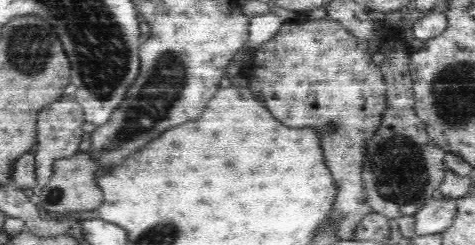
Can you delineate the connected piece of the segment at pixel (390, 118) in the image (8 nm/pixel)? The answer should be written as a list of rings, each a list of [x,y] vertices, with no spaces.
[[[400,44],[396,50],[392,50],[392,58],[386,64],[378,66],[378,70],[382,71],[386,83],[387,110],[381,117],[374,138],[368,143],[361,170],[366,201],[371,206],[371,210],[389,218],[413,215],[420,211],[425,206],[425,202],[432,198],[434,190],[439,188],[447,170],[444,164],[446,152],[440,150],[440,147],[431,141],[429,134],[425,131],[426,125],[418,119],[414,110],[413,77],[410,66],[410,54],[408,54],[408,48],[404,44]]]

